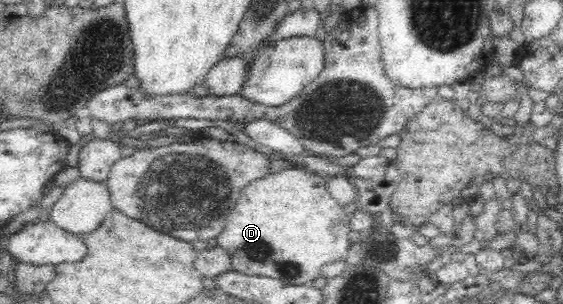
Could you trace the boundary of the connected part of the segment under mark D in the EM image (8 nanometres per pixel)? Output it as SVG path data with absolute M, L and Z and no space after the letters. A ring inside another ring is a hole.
M299 167L299 169L283 169L283 171L273 170L269 175L265 175L263 179L257 179L257 181L253 181L251 185L247 185L247 187L243 189L243 193L241 193L237 205L233 207L227 217L224 231L216 239L217 242L219 242L218 246L230 254L234 271L239 271L246 275L277 279L282 284L308 285L322 275L322 268L324 266L340 261L346 256L346 251L350 245L349 233L351 227L349 226L347 215L343 212L343 208L344 207L329 194L326 177L323 174L308 170L305 167Z

